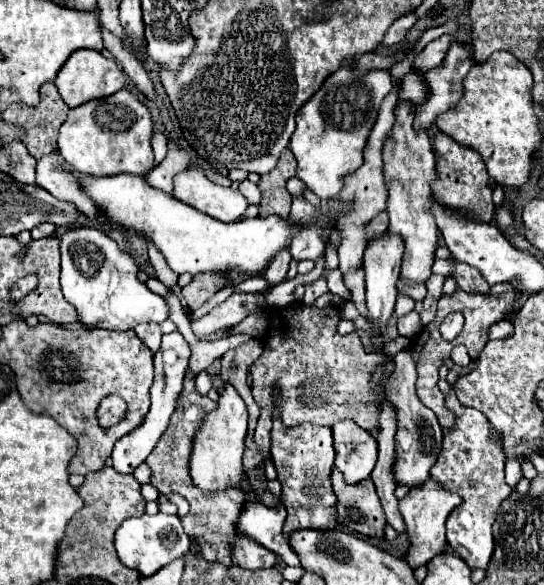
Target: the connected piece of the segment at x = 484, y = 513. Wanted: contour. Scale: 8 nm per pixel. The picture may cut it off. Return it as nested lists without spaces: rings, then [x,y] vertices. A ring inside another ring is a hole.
[[[475,361],[467,367],[453,365],[449,369],[447,381],[451,385],[451,391],[445,395],[445,407],[455,415],[455,425],[449,433],[443,437],[443,449],[437,457],[437,463],[431,469],[431,477],[435,481],[441,481],[443,487],[449,487],[453,493],[457,493],[463,503],[451,511],[447,517],[447,543],[449,547],[463,557],[463,561],[471,569],[487,569],[491,555],[493,555],[493,533],[491,525],[497,517],[497,509],[505,497],[513,491],[505,483],[505,457],[501,449],[499,437],[491,435],[489,421],[485,421],[485,415],[463,407],[459,399],[455,397],[455,383],[459,377],[471,373],[475,369]]]

